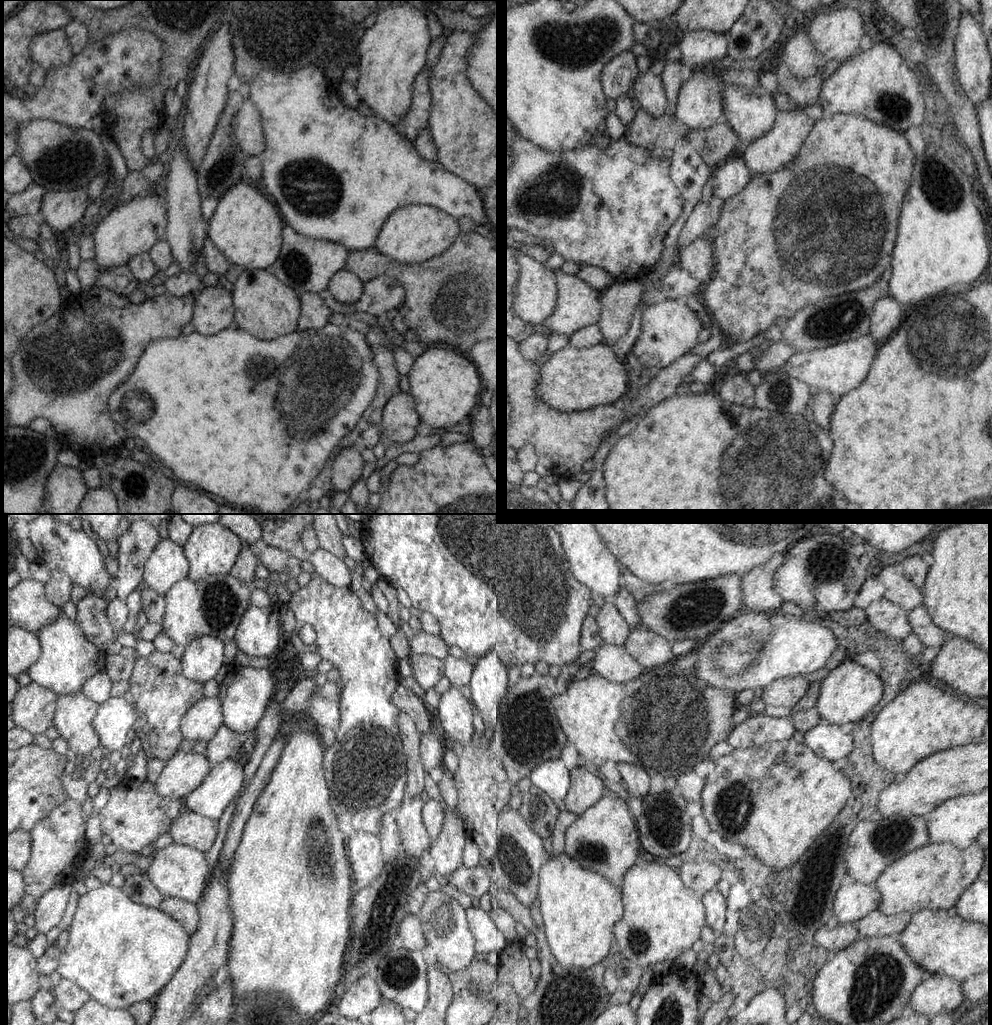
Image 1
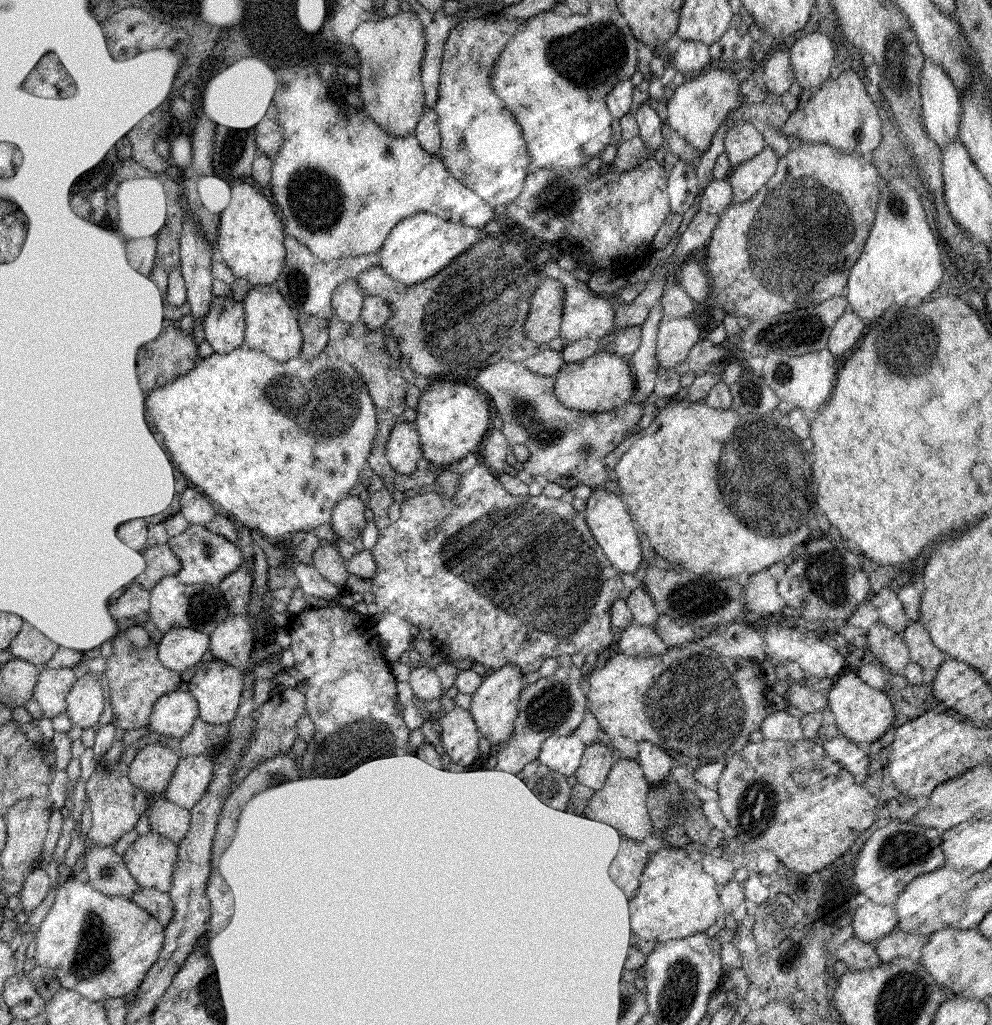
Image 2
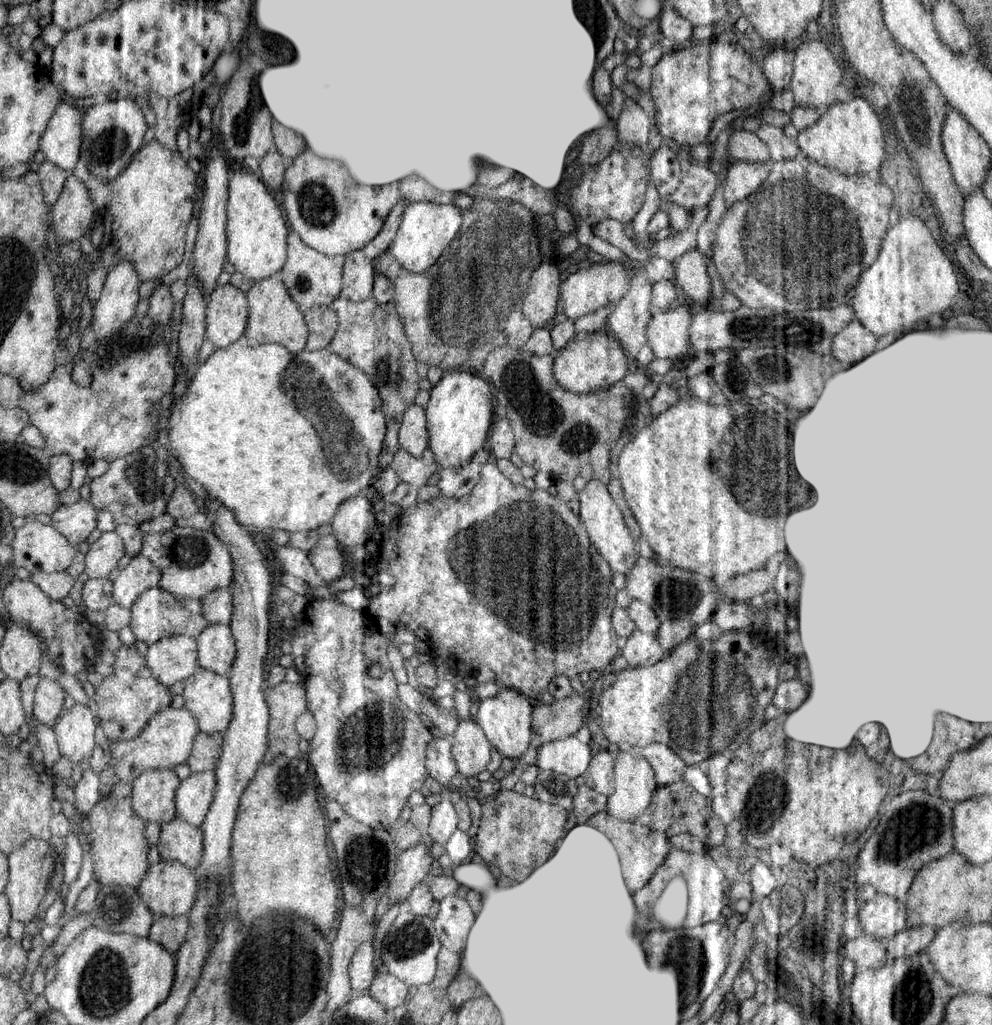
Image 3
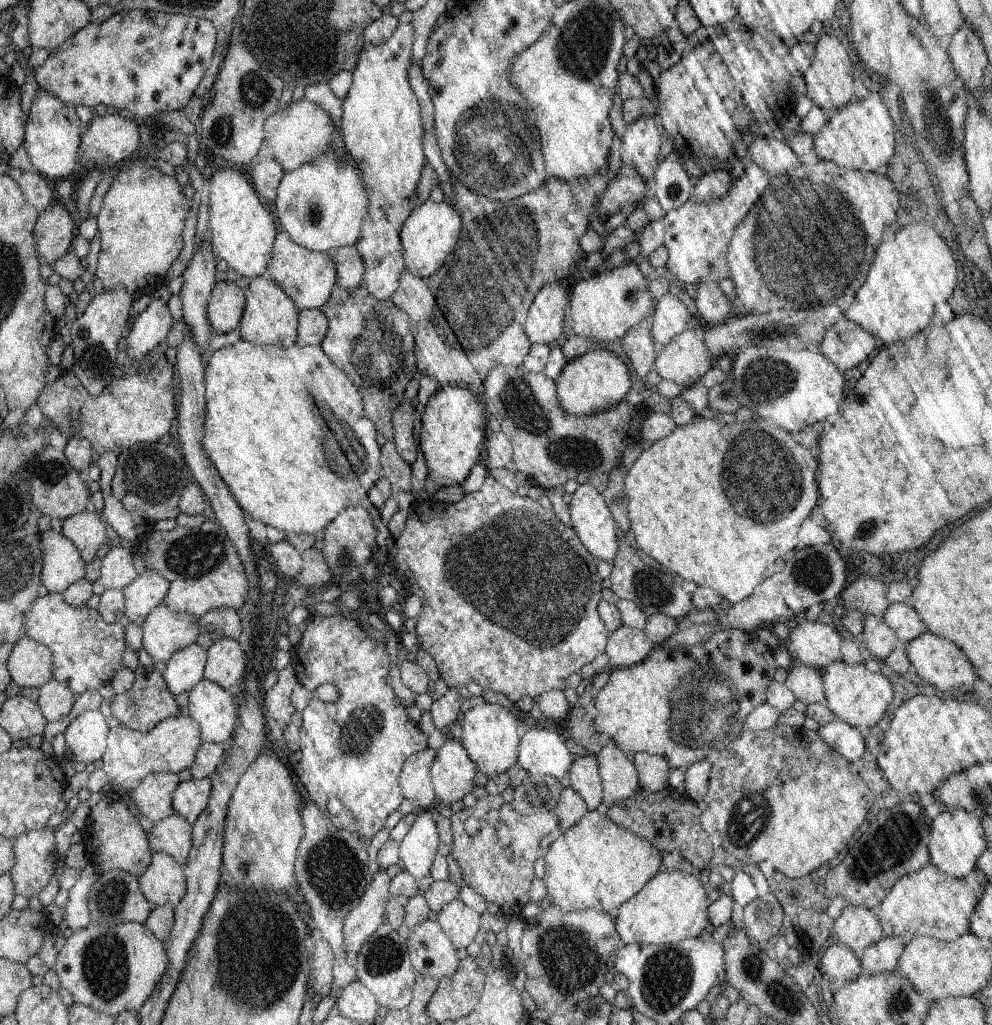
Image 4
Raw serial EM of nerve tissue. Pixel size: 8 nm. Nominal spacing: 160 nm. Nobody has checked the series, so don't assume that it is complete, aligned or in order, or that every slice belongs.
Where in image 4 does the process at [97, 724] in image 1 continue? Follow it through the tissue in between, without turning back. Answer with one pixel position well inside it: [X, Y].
[87, 740]

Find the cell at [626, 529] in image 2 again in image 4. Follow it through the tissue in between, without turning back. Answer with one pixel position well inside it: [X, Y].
[591, 518]

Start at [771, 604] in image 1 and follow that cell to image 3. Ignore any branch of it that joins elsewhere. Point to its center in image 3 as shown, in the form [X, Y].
[746, 587]

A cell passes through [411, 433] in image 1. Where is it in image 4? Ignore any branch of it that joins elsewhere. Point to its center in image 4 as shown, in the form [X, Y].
[404, 424]

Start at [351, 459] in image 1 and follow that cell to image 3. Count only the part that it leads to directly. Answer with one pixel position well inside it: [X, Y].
[353, 527]

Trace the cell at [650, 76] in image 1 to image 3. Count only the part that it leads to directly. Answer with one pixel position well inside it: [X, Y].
[633, 126]

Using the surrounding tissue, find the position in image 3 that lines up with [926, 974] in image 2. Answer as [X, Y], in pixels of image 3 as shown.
[945, 962]

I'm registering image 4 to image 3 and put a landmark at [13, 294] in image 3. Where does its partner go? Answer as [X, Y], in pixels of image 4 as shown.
[11, 293]

